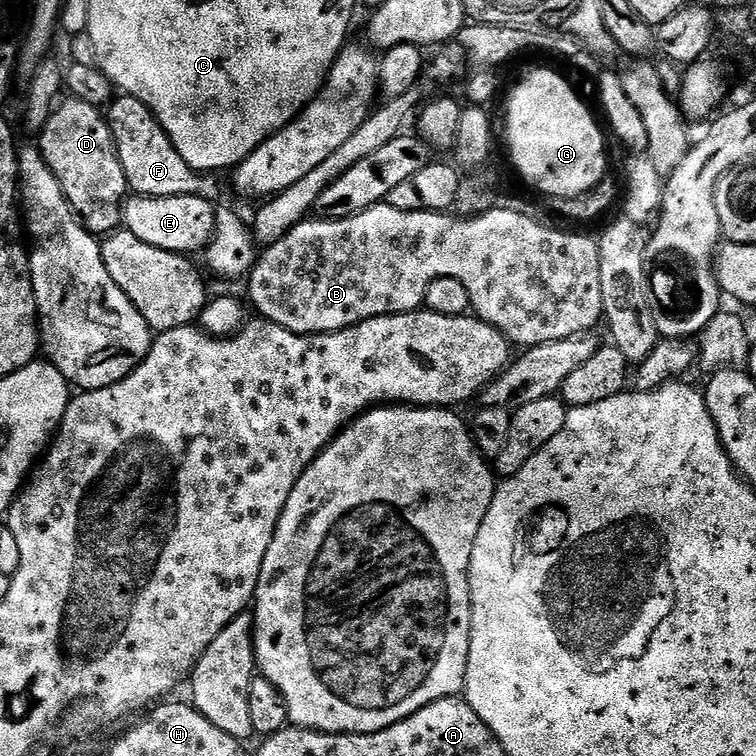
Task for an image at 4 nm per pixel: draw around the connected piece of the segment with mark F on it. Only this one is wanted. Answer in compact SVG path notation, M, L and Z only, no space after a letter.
M127 94L115 97L107 107L106 119L116 140L116 152L122 162L129 189L139 196L176 197L198 196L217 203L222 194L222 184L217 173L199 173L185 162L170 142L156 116L143 102Z

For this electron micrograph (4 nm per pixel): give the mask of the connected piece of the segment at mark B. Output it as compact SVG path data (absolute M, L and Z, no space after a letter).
M387 202L383 204L375 204L370 210L362 210L362 214L354 214L354 218L342 218L341 220L322 220L319 218L305 218L298 226L294 226L288 231L284 237L278 242L267 245L257 255L256 262L252 266L251 272L248 273L246 277L246 283L248 283L248 296L247 299L250 301L252 299L251 307L257 308L259 315L263 319L274 322L278 326L282 326L286 330L291 332L297 332L298 334L318 334L319 332L337 332L343 328L349 328L354 326L358 322L366 322L370 318L378 318L379 316L397 316L403 312L415 312L417 309L423 305L424 299L426 298L426 290L430 286L430 282L434 282L439 276L442 278L458 278L458 282L462 282L462 286L466 286L466 294L470 294L470 302L472 303L471 311L475 315L479 316L480 319L486 321L490 326L494 326L498 331L500 331L503 336L506 337L513 345L519 346L521 349L527 350L538 346L542 342L558 342L562 338L570 338L574 334L582 334L583 332L591 332L597 326L596 323L601 323L602 317L604 315L604 307L602 306L602 269L599 266L600 262L600 246L595 239L592 240L588 236L579 236L576 232L559 232L556 228L547 228L544 224L539 224L532 216L527 216L524 212L515 212L512 208L504 208L505 206L497 206L491 208L489 212L481 212L479 216L473 216L471 218L465 218L455 214L449 214L448 212L407 212L406 210L398 210L394 206L390 206Z

